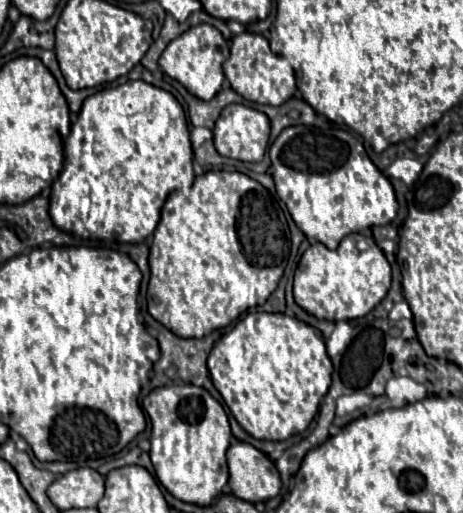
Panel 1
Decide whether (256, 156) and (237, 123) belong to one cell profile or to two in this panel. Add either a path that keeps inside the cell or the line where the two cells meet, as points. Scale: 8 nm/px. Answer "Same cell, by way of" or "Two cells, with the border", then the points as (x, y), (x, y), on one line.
Same cell, by way of (255, 152), (245, 140)

